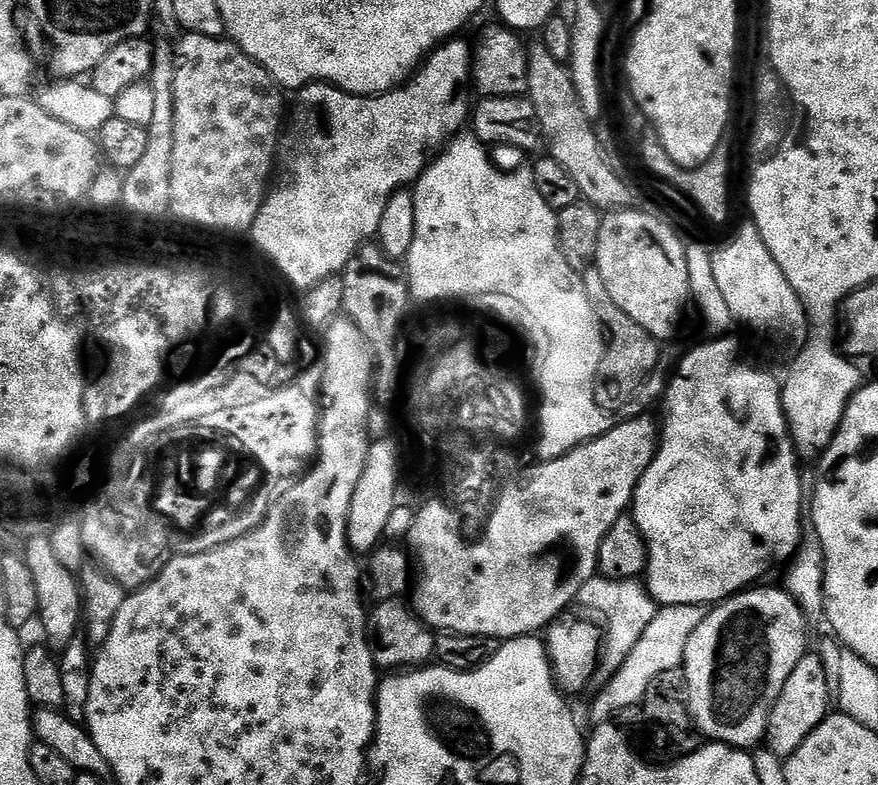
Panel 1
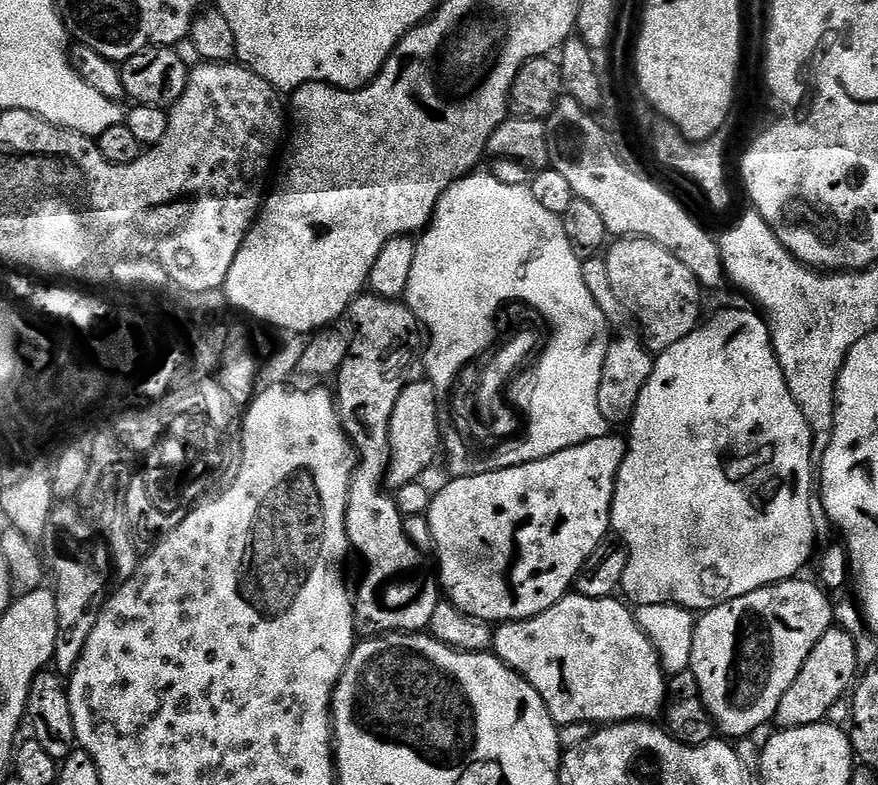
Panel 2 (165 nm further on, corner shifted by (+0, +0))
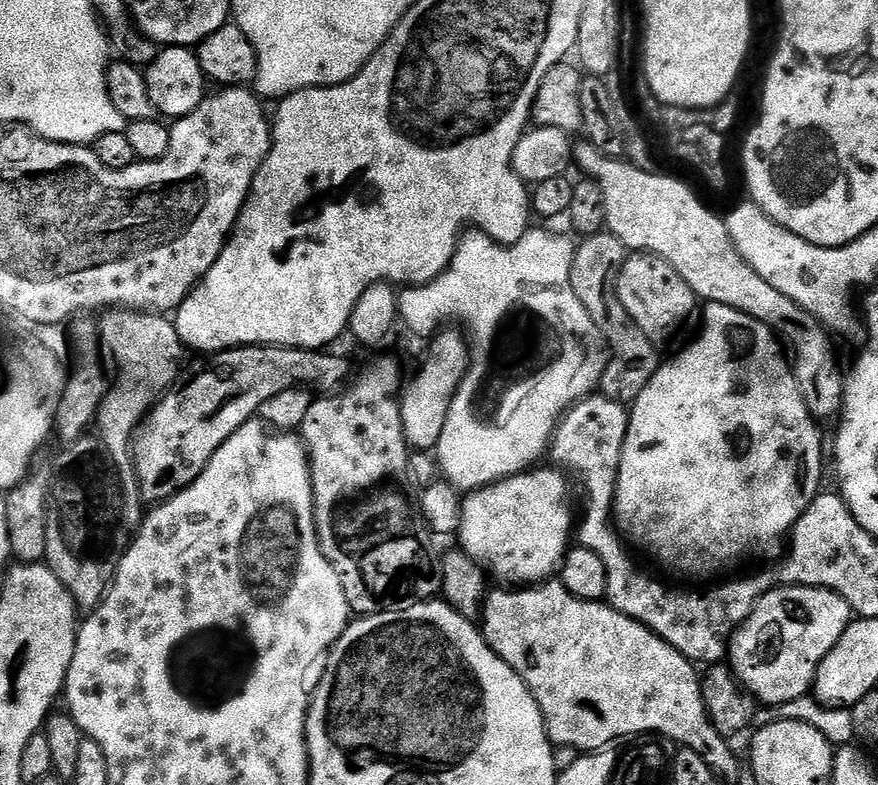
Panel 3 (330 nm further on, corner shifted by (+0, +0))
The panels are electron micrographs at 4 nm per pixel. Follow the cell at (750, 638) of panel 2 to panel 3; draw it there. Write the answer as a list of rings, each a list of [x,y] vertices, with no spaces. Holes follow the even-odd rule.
[[[773,587],[757,600],[744,623],[732,634],[730,641],[732,674],[740,681],[749,697],[757,701],[760,699],[759,703],[764,706],[794,702],[807,696],[812,691],[812,681],[816,679],[816,671],[822,658],[830,654],[838,638],[848,629],[853,616],[854,613],[848,603],[829,588]]]

